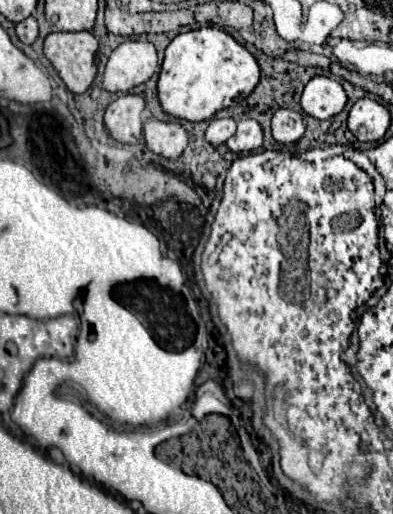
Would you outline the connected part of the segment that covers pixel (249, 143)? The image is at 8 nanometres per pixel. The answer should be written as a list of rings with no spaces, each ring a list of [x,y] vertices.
[[[254,119],[238,123],[234,137],[228,139],[228,149],[234,153],[248,153],[262,147],[262,127]]]

